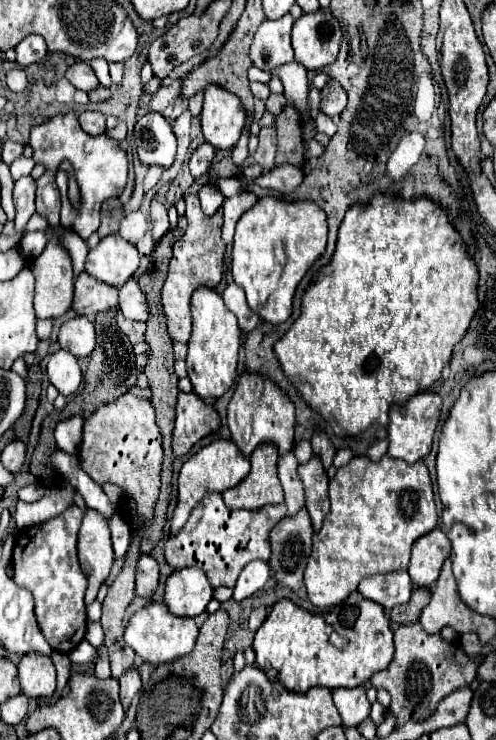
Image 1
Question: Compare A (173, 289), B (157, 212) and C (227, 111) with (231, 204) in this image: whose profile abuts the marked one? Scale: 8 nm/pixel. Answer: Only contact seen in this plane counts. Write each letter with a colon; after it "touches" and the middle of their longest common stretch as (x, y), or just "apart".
A: touches (221, 227)
B: apart
C: apart

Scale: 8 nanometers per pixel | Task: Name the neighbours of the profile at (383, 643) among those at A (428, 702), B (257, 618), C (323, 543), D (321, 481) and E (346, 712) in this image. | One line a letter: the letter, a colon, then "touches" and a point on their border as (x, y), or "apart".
A: touches (391, 658)
B: touches (263, 621)
C: touches (338, 603)
D: apart
E: touches (348, 687)

